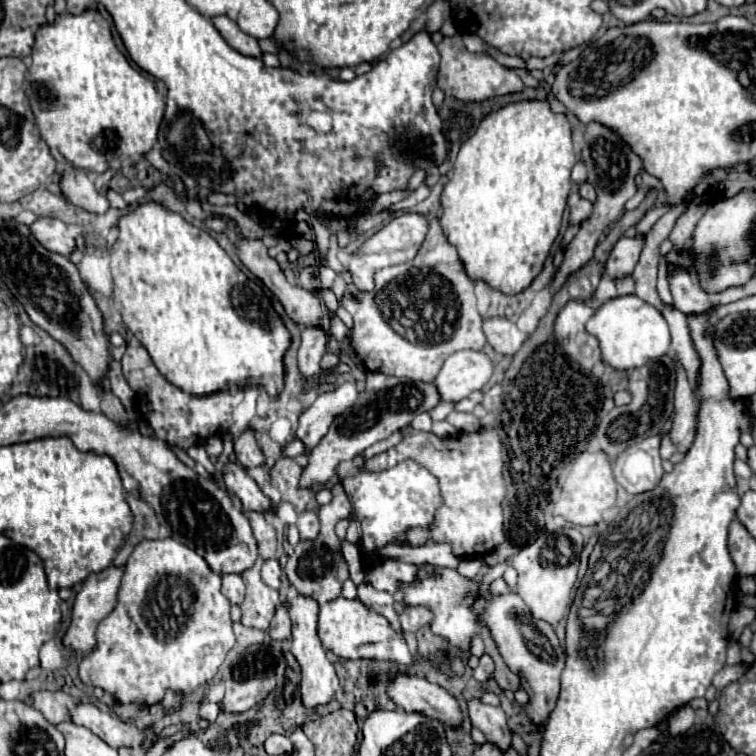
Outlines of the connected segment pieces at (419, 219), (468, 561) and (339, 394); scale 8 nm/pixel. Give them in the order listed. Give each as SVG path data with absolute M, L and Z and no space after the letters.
M404 213L394 217L388 225L384 225L380 231L376 231L372 237L368 237L364 241L364 245L352 255L350 263L348 263L348 271L352 275L352 283L356 285L356 289L360 291L370 291L374 289L374 275L376 271L390 267L390 265L398 265L398 263L406 263L412 261L426 237L428 231L428 221L424 215L420 213Z
M462 557L462 559L460 559L460 565L458 565L458 571L460 571L464 577L472 579L472 577L478 575L480 567L482 567L482 561L480 561L480 559L474 559L474 557Z
M346 381L338 385L334 391L318 395L312 407L308 407L306 413L302 413L296 431L298 439L304 441L308 451L312 451L320 443L320 439L328 433L328 427L334 421L334 417L342 415L346 409L350 409L350 405L354 405L358 395L360 391L356 381Z

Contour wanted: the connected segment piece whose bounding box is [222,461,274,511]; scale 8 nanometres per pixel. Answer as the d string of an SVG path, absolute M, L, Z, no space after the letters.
M226 463L222 469L222 479L226 483L226 489L242 501L244 511L266 511L274 507L240 463Z

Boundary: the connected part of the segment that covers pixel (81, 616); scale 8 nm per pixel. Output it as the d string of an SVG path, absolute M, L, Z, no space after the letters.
M110 565L104 571L98 573L90 573L90 577L86 577L86 581L82 583L82 591L76 595L74 607L72 607L72 621L70 627L64 635L64 645L82 653L90 653L96 647L96 627L98 623L116 607L116 595L118 595L118 587L120 587L120 579L124 575L124 567L114 567Z

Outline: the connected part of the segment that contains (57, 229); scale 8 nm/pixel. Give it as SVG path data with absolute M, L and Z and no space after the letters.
M40 219L30 225L30 231L52 253L70 257L70 253L76 249L76 239L68 235L68 225L60 219Z

